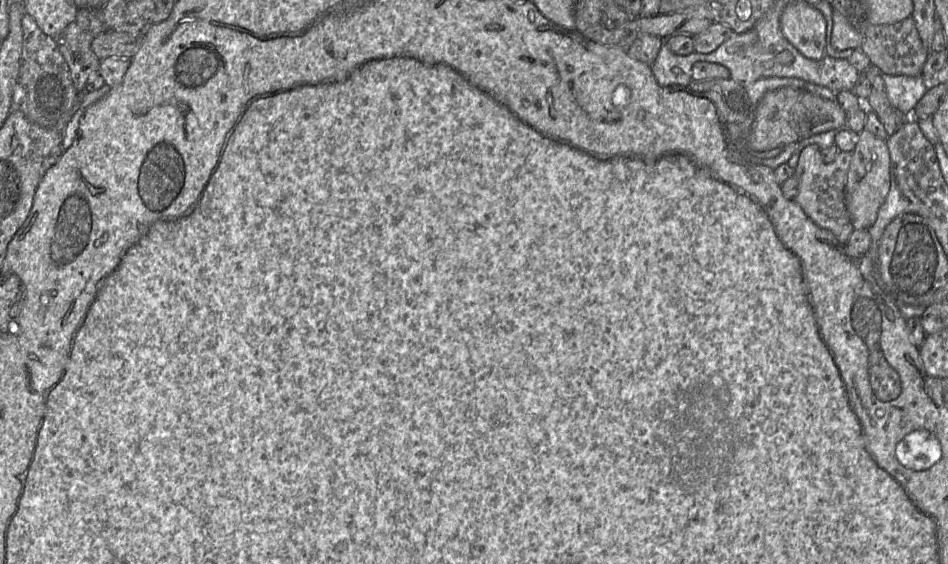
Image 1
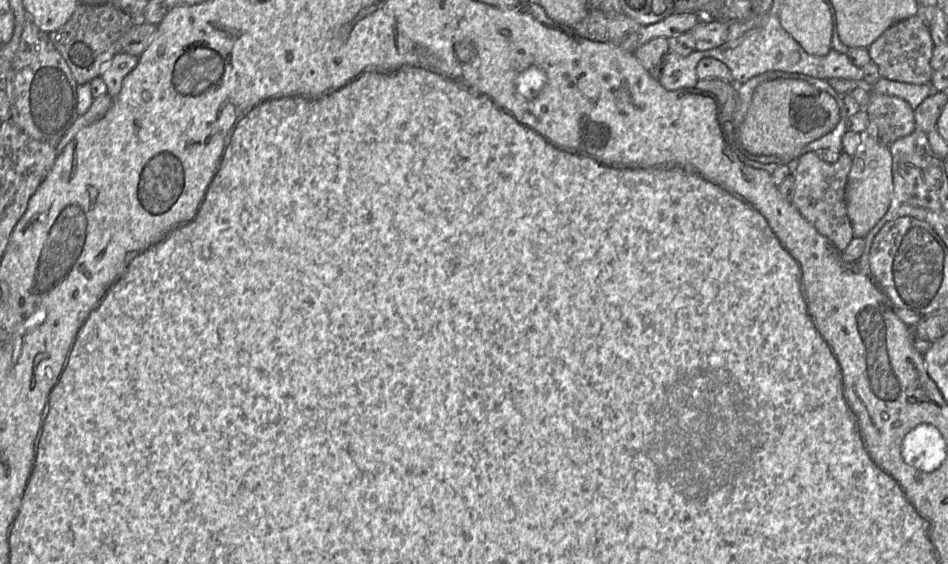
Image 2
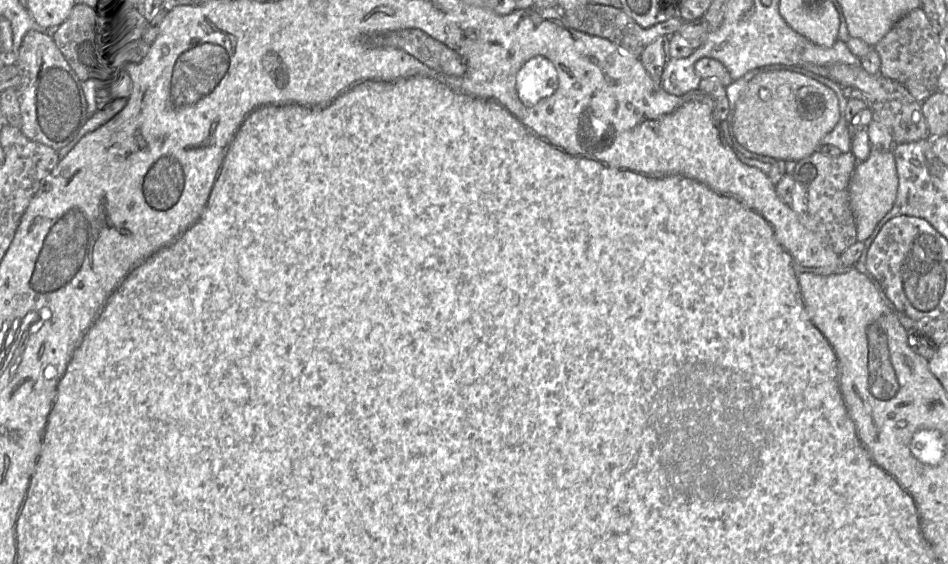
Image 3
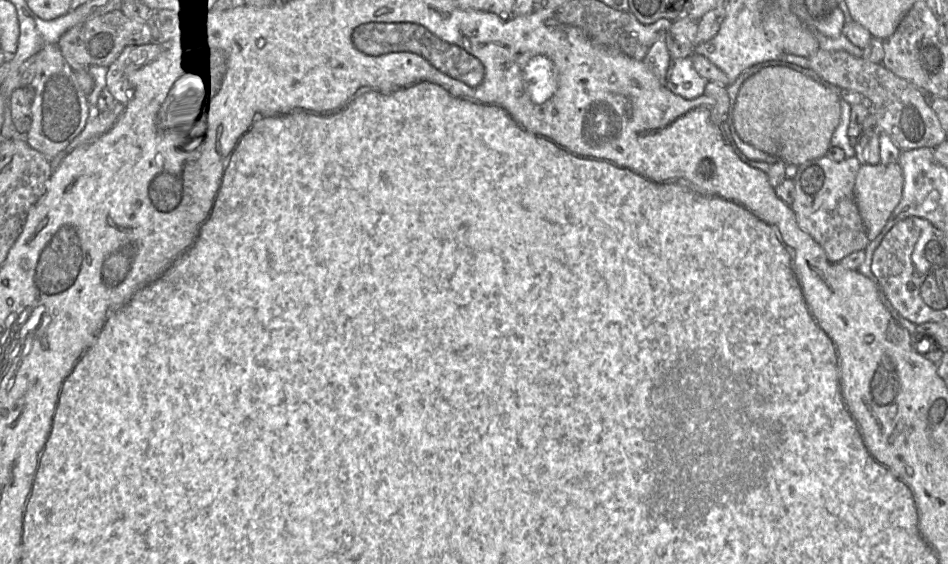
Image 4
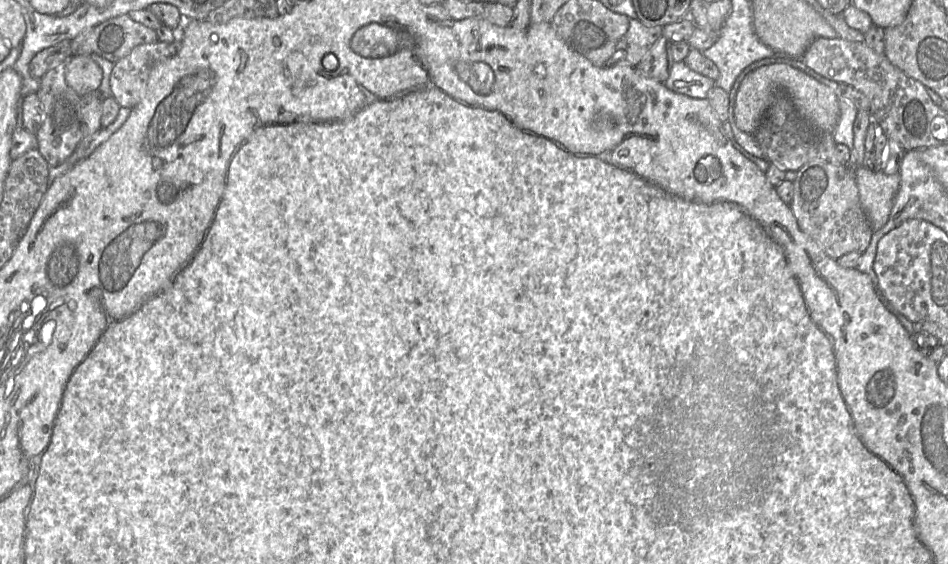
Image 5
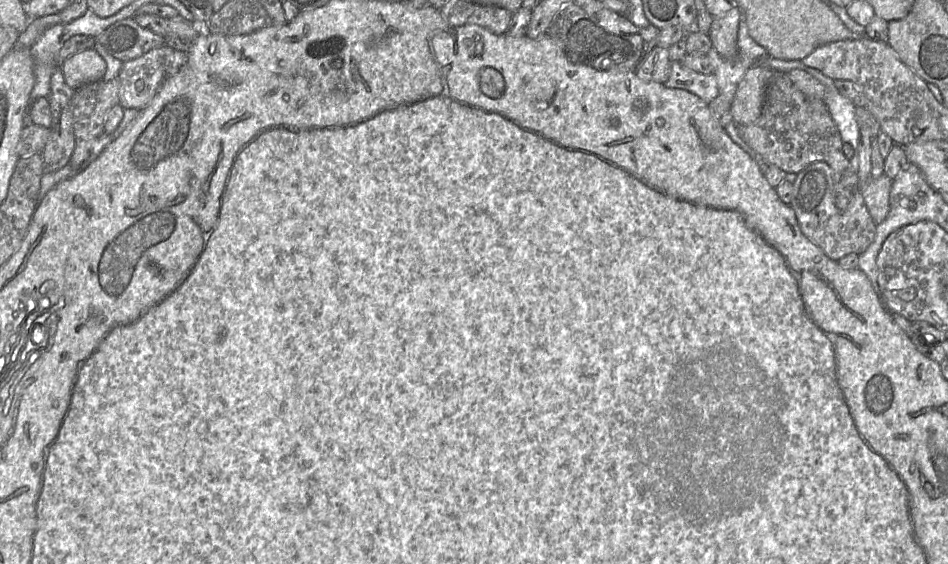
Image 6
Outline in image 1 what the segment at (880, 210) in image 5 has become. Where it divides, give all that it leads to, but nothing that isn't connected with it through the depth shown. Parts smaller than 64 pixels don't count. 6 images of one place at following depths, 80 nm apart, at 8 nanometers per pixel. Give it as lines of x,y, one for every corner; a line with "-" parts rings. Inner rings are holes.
862,131
852,152
845,188
845,204
854,229
868,229
875,223
878,211
890,191
890,163
890,152
886,141

